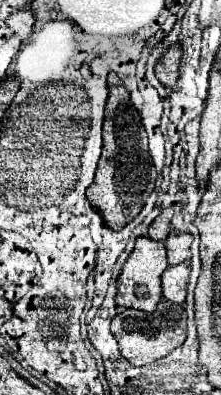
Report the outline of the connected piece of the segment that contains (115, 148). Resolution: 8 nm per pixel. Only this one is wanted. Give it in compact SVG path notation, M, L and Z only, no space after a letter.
M116 72L108 74L108 102L106 102L106 118L104 118L104 146L102 156L98 160L96 176L86 196L94 208L102 214L104 222L110 228L122 228L126 220L130 222L146 204L150 192L156 182L156 168L152 166L152 158L148 152L148 138L144 132L144 124L140 114L130 102L130 94L120 82Z

